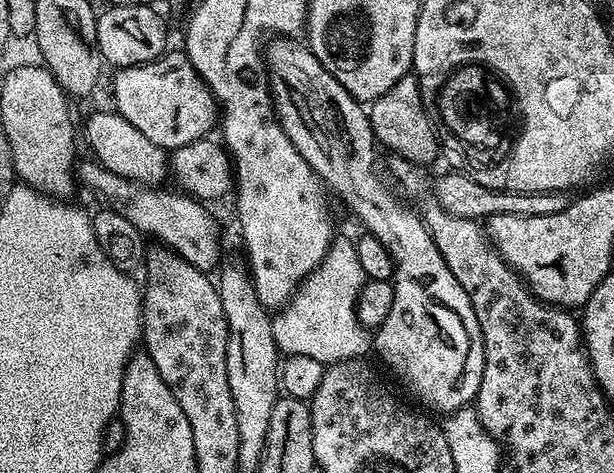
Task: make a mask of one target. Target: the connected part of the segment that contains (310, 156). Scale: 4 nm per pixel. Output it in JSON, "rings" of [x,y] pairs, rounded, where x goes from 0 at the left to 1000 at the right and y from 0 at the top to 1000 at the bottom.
{"rings":[[[450,78],[435,93],[430,129],[436,152],[436,180],[443,197],[443,224],[456,254],[466,290],[492,323],[495,338],[520,370],[529,397],[550,412],[580,452],[583,469],[598,495],[616,501],[635,535],[642,588],[640,643],[635,662],[609,700],[609,751],[621,759],[687,850],[692,863],[735,873],[751,869],[774,846],[785,814],[788,786],[788,723],[759,611],[746,603],[746,586],[733,577],[733,560],[720,552],[713,518],[707,518],[704,497],[682,452],[663,446],[645,423],[645,412],[619,381],[612,364],[614,304],[606,281],[606,256],[594,220],[580,209],[542,159],[511,121],[511,112],[493,89],[476,78]]]}

